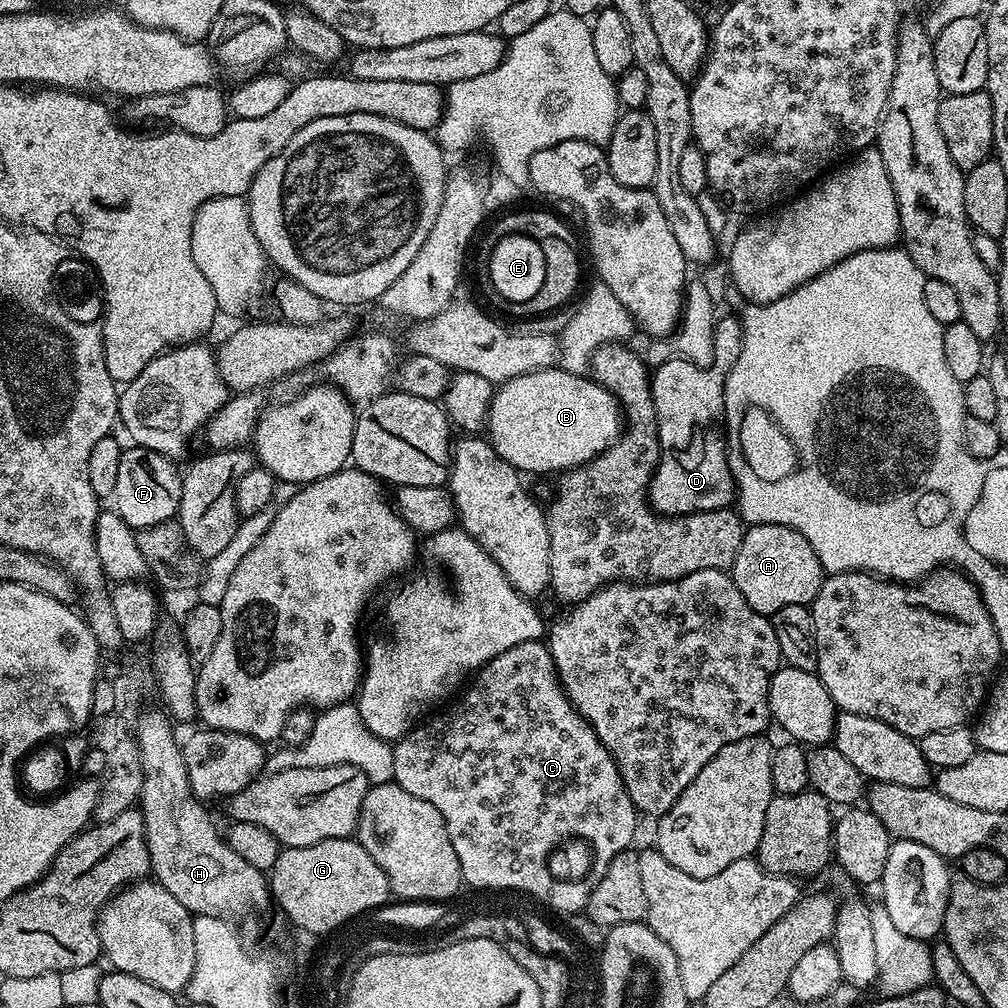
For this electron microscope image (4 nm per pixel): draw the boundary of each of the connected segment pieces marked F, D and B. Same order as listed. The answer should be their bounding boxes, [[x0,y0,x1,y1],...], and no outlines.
[[114,448,182,529],[648,358,736,516],[486,366,622,474]]

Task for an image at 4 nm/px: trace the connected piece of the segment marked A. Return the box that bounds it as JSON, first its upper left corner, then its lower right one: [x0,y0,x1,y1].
[730,524,826,618]

